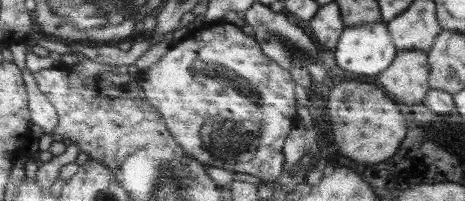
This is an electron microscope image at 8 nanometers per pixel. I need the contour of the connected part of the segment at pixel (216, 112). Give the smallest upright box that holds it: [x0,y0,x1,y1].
[137,20,299,183]

